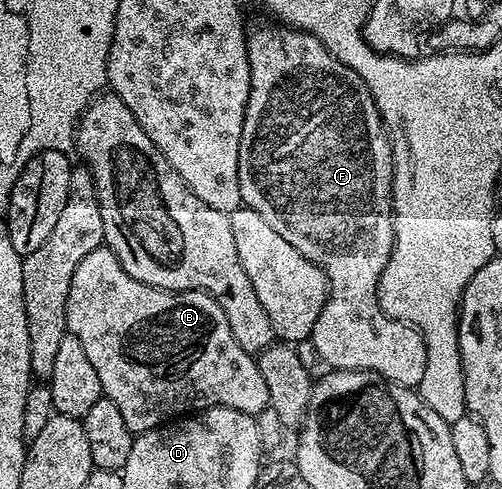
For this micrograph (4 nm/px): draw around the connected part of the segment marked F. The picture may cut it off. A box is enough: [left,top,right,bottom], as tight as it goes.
[238,23,428,390]

